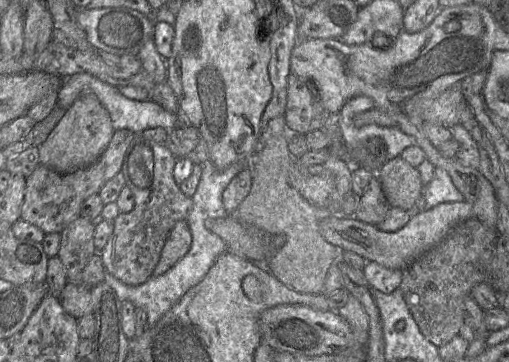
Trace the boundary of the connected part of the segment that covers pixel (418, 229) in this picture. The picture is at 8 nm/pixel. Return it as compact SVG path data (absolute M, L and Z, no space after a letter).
M443 202L435 207L416 211L409 222L395 232L384 232L377 225L368 224L354 216L332 215L320 221L319 232L339 251L352 251L367 262L376 262L389 269L405 269L422 254L437 245L458 223L474 216L470 202Z

